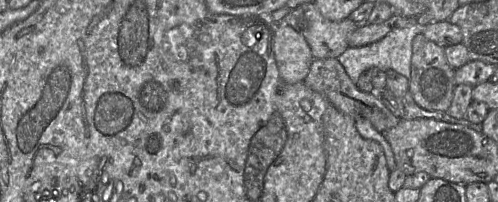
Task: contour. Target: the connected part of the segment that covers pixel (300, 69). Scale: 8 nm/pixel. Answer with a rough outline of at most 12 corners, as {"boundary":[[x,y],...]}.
{"boundary":[[284,23],[273,54],[286,84],[303,82],[314,59],[306,39]]}

